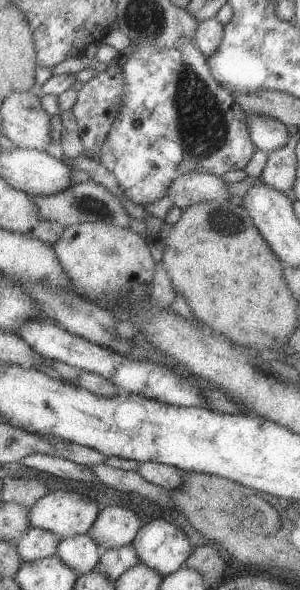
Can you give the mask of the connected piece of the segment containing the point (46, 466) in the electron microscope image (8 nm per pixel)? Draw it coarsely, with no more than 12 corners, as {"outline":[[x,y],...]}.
{"outline":[[33,454],[20,465],[66,480],[100,483],[89,466]]}

